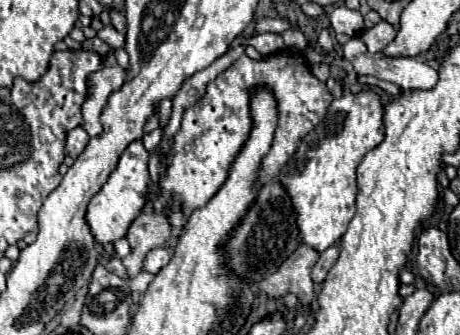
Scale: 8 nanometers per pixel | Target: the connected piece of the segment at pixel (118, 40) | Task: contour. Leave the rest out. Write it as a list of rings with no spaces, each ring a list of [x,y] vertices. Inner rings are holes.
[[[112,25],[104,26],[98,31],[97,36],[113,49],[124,48],[125,46],[125,36],[118,33]]]

